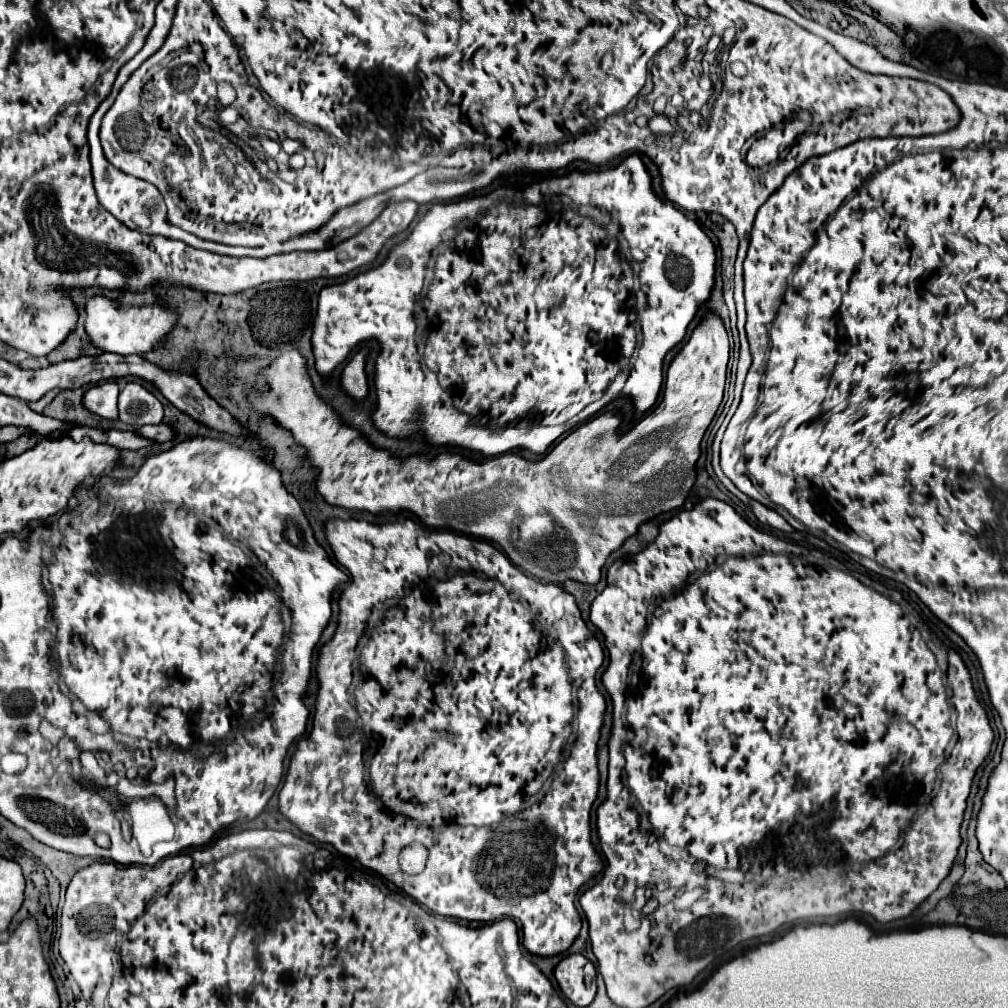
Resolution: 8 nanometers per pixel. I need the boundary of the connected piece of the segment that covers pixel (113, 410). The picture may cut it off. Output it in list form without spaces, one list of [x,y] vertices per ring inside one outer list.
[[[102,382],[92,386],[86,394],[84,394],[84,406],[108,420],[116,420],[118,418],[118,394],[120,394],[120,386],[118,382]]]

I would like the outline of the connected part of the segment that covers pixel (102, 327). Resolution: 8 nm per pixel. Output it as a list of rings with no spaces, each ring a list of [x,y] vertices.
[[[104,296],[90,298],[86,302],[86,332],[92,344],[96,344],[102,352],[118,352],[118,354],[144,354],[152,350],[158,342],[166,340],[170,330],[174,328],[178,316],[172,310],[164,310],[160,304],[154,306],[120,306]]]

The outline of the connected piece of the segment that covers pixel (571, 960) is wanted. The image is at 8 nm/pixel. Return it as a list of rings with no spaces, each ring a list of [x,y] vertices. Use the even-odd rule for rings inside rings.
[[[582,954],[566,956],[556,966],[556,980],[562,994],[574,1006],[588,1006],[596,996],[596,968]]]

